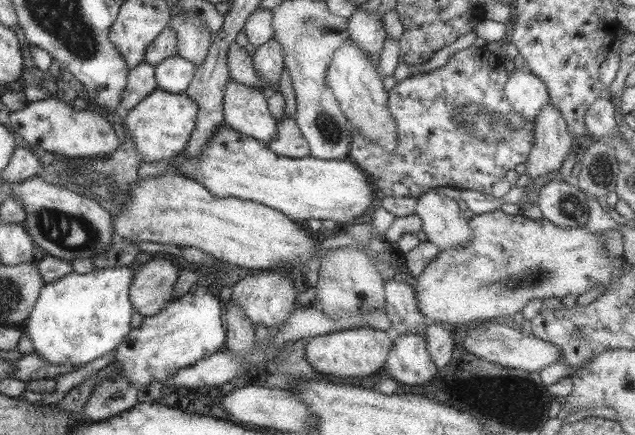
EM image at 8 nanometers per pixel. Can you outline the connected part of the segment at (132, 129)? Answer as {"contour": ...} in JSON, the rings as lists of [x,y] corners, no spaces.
{"contour":[[[161,89],[154,90],[133,109],[122,113],[124,128],[135,144],[142,162],[171,160],[181,153],[192,136],[199,112],[196,101],[189,99],[185,92],[173,95]]]}

